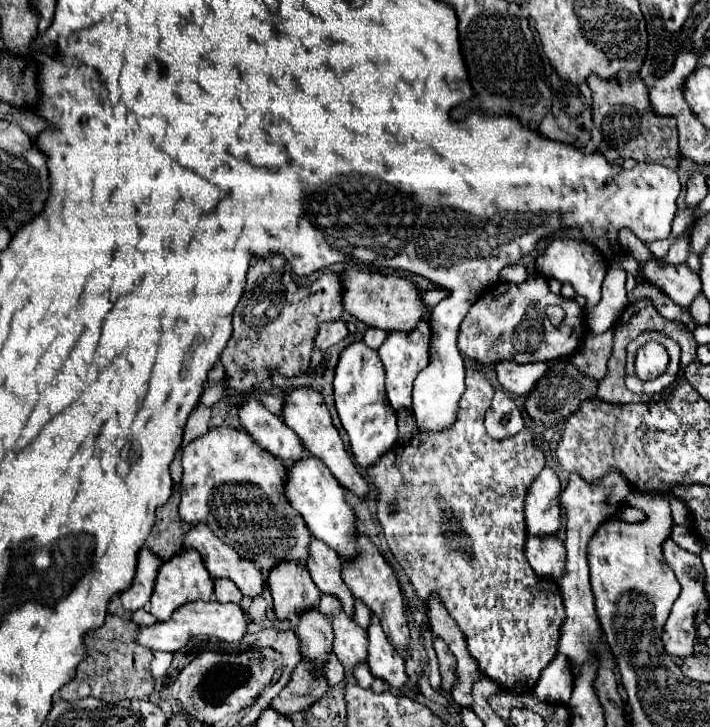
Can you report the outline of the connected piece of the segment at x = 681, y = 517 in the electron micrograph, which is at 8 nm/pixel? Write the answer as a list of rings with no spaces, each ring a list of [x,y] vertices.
[[[672,497],[670,505],[672,505],[672,519],[674,519],[674,523],[676,525],[688,523],[688,509],[684,509],[684,503],[676,501],[676,497]]]

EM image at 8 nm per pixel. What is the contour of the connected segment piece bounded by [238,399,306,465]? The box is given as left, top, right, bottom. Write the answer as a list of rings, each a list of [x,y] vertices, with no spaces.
[[[248,399],[238,415],[246,433],[284,465],[294,465],[306,457],[306,447],[300,437],[296,437],[296,433],[292,433],[292,429],[288,429],[288,425],[284,425],[278,415],[272,415],[260,401]]]

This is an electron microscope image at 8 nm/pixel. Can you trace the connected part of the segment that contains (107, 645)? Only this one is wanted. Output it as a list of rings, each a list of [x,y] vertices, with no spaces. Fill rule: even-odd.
[[[106,615],[104,625],[86,635],[84,643],[88,655],[78,665],[76,677],[60,689],[60,697],[66,701],[94,697],[106,703],[114,703],[120,699],[146,699],[154,691],[154,679],[150,675],[152,651],[134,643],[136,631],[138,625],[134,625],[128,617]]]

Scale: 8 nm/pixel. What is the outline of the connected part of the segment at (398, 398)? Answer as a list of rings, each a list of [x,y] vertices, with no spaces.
[[[422,319],[412,331],[404,333],[404,331],[392,331],[386,341],[382,343],[382,347],[378,349],[380,359],[386,367],[386,393],[388,393],[388,401],[392,405],[394,411],[398,411],[400,407],[410,407],[412,403],[412,383],[416,379],[416,375],[428,365],[428,349],[430,349],[430,337],[432,337],[432,329],[430,323],[426,319]]]

